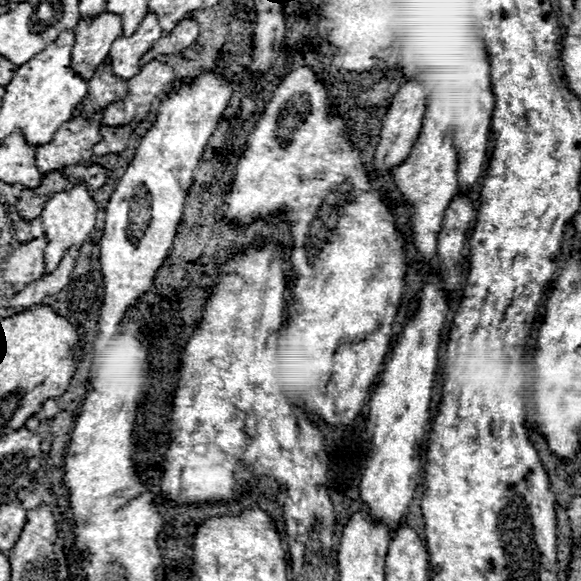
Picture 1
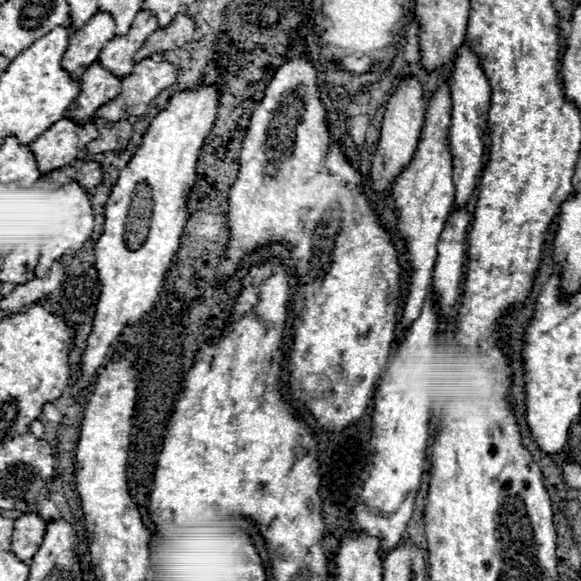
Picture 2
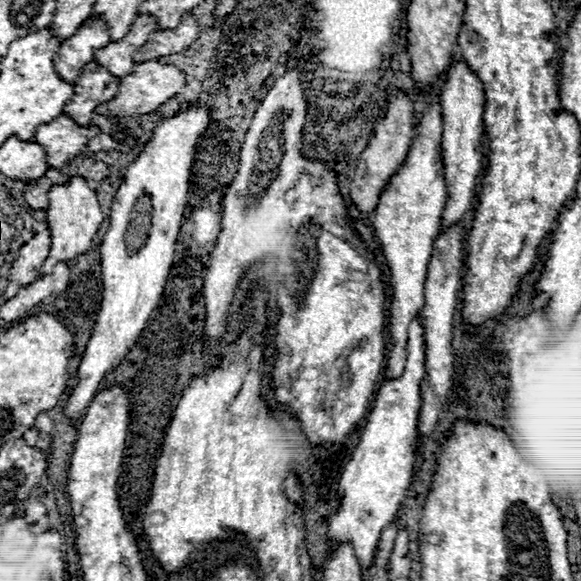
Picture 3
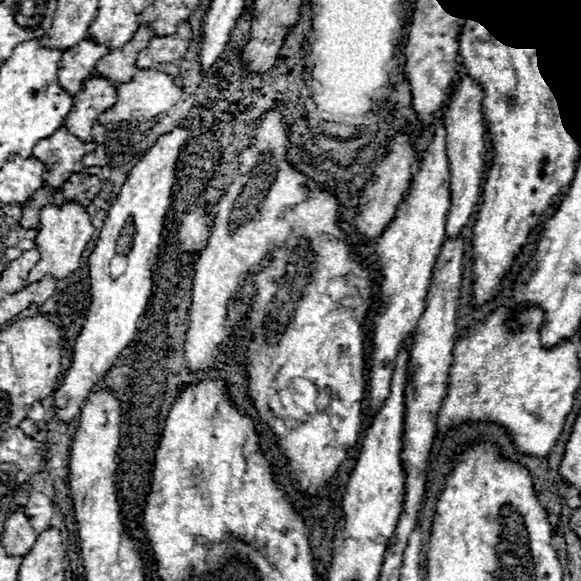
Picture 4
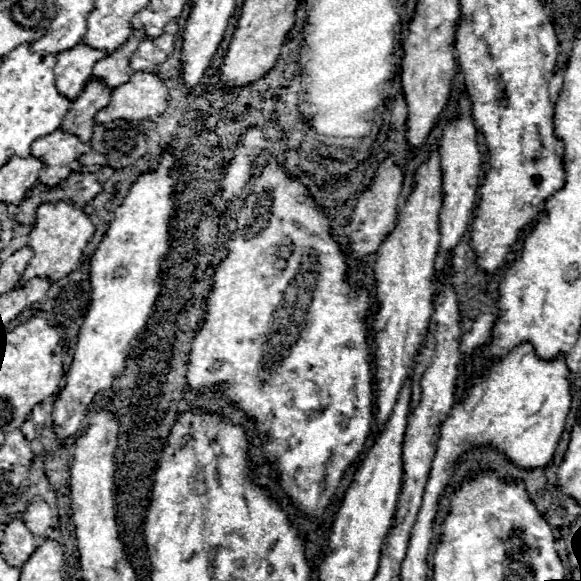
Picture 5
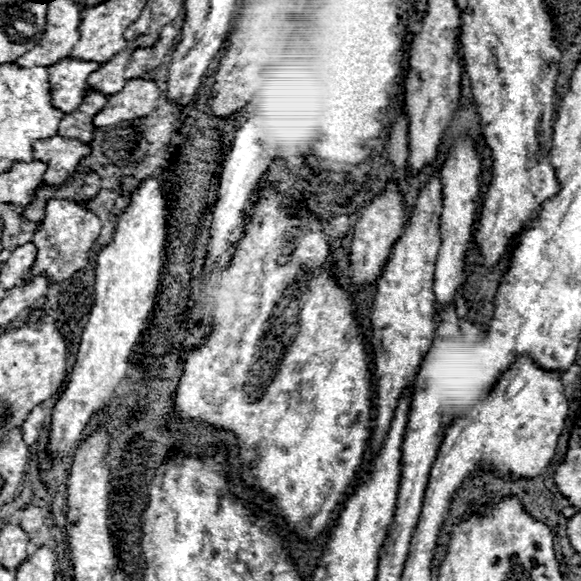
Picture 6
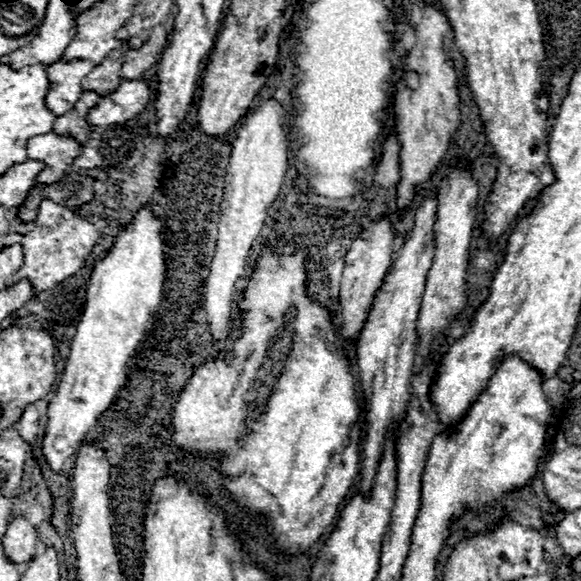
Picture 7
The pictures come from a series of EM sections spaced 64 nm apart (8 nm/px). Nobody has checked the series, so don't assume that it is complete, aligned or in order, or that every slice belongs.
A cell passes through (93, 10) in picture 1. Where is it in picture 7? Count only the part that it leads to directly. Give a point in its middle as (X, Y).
(60, 27)

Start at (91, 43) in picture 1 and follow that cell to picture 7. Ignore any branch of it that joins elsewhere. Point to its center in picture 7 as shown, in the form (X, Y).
(65, 78)

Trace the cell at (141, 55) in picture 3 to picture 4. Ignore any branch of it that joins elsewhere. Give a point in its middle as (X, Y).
(165, 49)

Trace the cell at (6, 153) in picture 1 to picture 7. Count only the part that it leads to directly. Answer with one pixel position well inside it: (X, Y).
(11, 190)

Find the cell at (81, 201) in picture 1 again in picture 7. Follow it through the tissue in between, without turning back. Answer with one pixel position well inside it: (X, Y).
(63, 238)

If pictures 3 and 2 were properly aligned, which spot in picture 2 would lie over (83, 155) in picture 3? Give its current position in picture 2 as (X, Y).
(78, 163)

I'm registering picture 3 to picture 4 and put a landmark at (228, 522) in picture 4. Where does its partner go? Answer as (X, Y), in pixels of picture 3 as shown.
(225, 529)

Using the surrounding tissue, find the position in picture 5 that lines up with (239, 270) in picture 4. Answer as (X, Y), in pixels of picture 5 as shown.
(254, 272)

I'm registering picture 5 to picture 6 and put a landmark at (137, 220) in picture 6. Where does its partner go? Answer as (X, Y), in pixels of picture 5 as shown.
(133, 228)

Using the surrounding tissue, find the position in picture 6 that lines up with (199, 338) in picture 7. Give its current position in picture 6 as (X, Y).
(187, 343)

